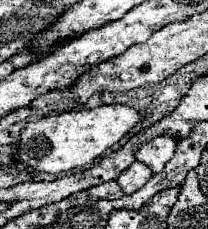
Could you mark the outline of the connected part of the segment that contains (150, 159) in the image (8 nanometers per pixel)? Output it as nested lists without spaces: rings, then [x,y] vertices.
[[[167,136],[153,138],[153,140],[145,142],[145,144],[135,152],[135,156],[137,156],[137,160],[145,162],[145,164],[153,170],[153,174],[157,174],[157,172],[163,170],[163,166],[167,164],[167,160],[173,156],[176,145],[177,141],[173,140],[173,138],[167,138]]]

